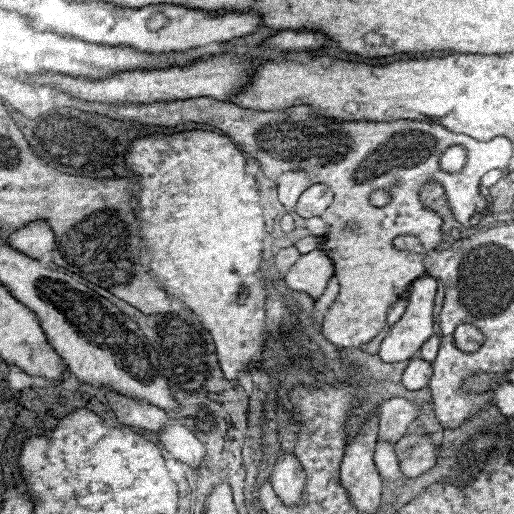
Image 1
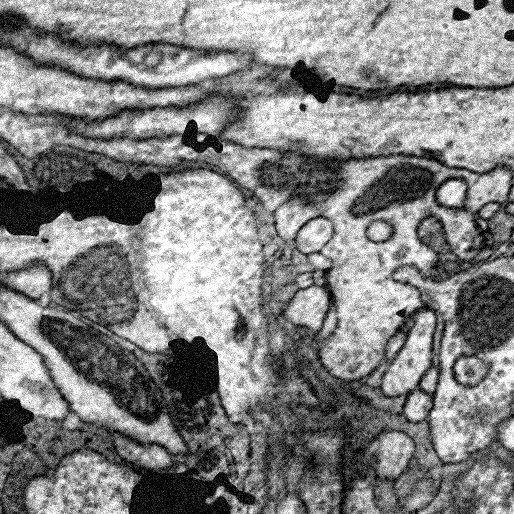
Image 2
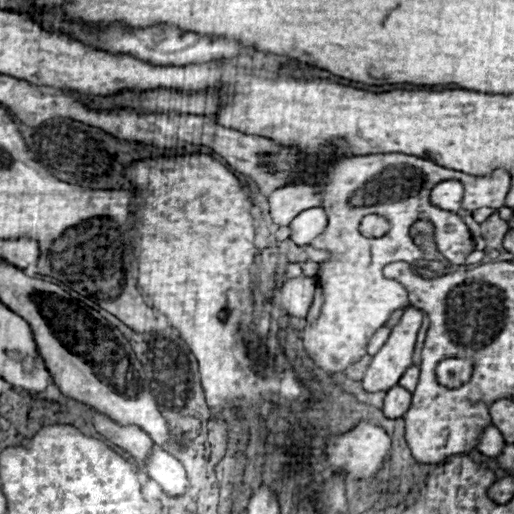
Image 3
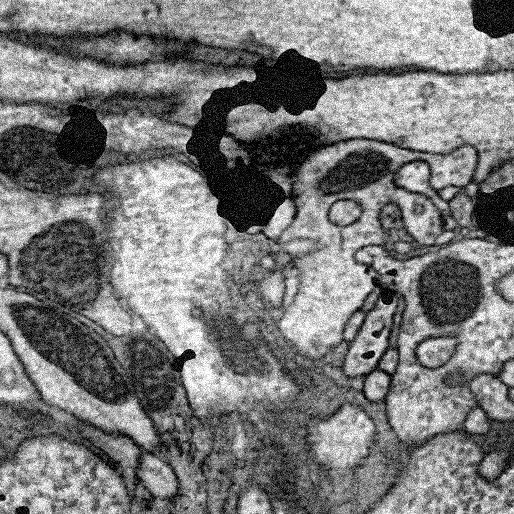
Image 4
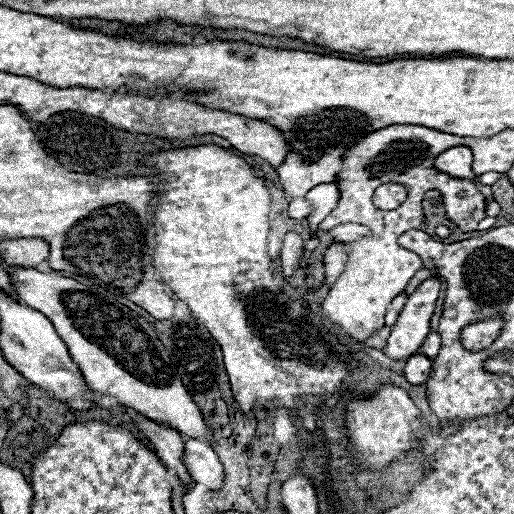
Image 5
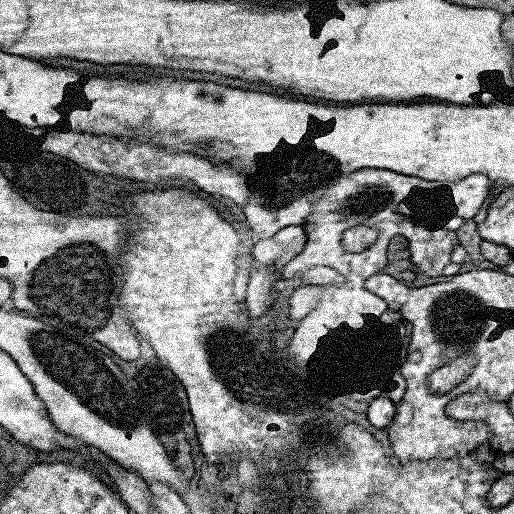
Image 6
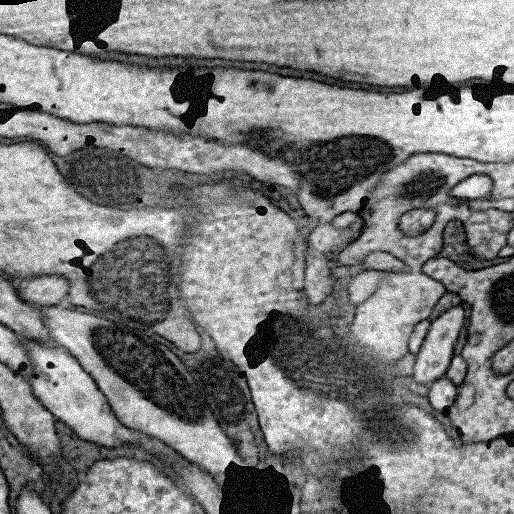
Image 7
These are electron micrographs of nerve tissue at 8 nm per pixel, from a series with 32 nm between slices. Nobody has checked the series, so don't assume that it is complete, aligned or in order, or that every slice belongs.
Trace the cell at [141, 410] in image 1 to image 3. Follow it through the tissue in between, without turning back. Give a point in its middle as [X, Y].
[135, 441]

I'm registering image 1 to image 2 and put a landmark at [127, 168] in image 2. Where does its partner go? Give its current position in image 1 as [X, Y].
[130, 131]

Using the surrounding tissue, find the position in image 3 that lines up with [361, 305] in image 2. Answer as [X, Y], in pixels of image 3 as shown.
[347, 299]

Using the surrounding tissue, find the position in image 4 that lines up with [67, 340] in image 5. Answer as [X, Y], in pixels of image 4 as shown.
[25, 357]

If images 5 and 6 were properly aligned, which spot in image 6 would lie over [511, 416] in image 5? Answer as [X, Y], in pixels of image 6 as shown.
[474, 461]

